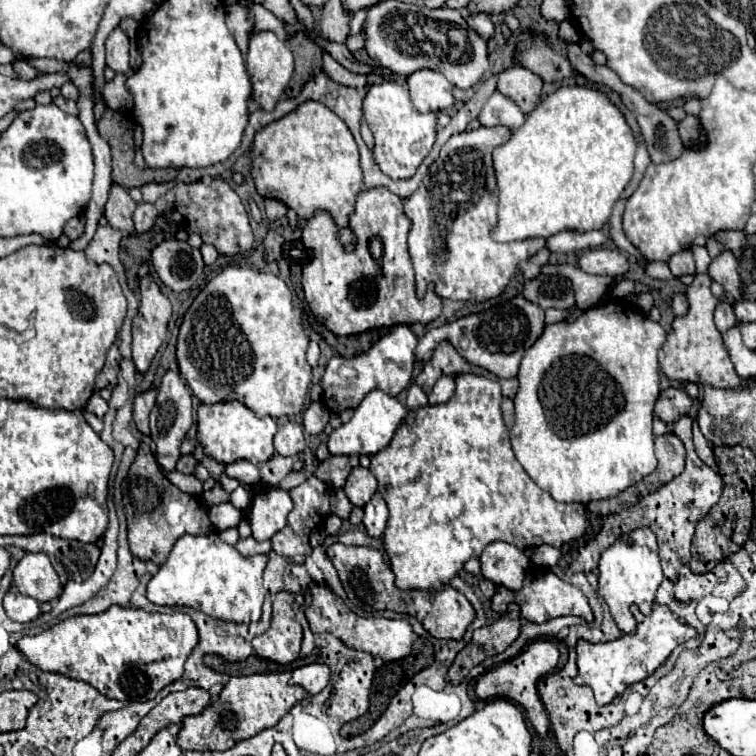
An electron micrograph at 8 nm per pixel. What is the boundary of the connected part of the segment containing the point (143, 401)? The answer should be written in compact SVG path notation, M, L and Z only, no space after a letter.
M149 389L145 393L139 393L133 401L133 423L137 431L143 435L149 435L149 413L151 413L151 407L155 405L155 395L157 393Z

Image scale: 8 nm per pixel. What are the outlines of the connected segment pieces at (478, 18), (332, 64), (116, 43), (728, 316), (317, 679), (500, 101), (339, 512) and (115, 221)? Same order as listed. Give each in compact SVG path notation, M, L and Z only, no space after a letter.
M477 13L477 15L469 15L467 17L467 25L471 29L475 29L483 39L489 39L493 35L493 23L489 19L489 15L485 13Z
M329 53L323 55L323 69L333 81L337 81L341 85L349 85L349 87L355 87L355 89L363 89L367 85L367 75L357 75L357 73L347 71Z
M115 29L107 41L107 67L111 67L115 73L129 73L129 39L121 29Z
M721 301L717 311L715 311L715 325L721 333L725 333L727 329L731 329L735 325L735 313L733 313L733 307L729 301Z
M311 663L311 665L299 667L293 671L291 683L301 685L311 695L317 695L329 683L329 667L325 667L325 663Z
M495 91L489 97L489 101L483 105L483 109L479 113L479 121L483 127L505 125L511 131L515 131L525 123L525 115L521 113L521 109L511 99L503 97L499 91Z
M343 489L335 491L335 501L333 501L333 505L331 505L331 511L333 511L337 517L341 517L341 519L349 519L351 509L353 509L353 505L351 505L349 499L345 497Z
M113 185L111 193L109 193L109 201L105 205L105 217L111 227L131 233L133 231L131 215L135 211L135 207L137 207L137 203L129 197L127 189L123 189L121 185Z

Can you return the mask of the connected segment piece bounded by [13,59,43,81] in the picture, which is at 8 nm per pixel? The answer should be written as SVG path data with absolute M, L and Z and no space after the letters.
M17 59L17 61L13 63L13 67L15 67L17 75L19 75L21 79L25 79L25 81L31 81L31 79L37 79L37 77L41 77L41 75L43 75L43 73L41 73L41 71L37 71L35 67L29 67L29 63L27 63L27 61L23 61L23 59Z

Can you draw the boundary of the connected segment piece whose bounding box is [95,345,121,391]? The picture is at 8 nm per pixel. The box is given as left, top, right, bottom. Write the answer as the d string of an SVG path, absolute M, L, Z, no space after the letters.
M113 345L107 353L107 361L105 367L101 369L101 373L95 379L95 391L101 391L103 387L113 389L117 383L117 373L119 373L119 363L121 363L121 353L117 349L117 345Z

